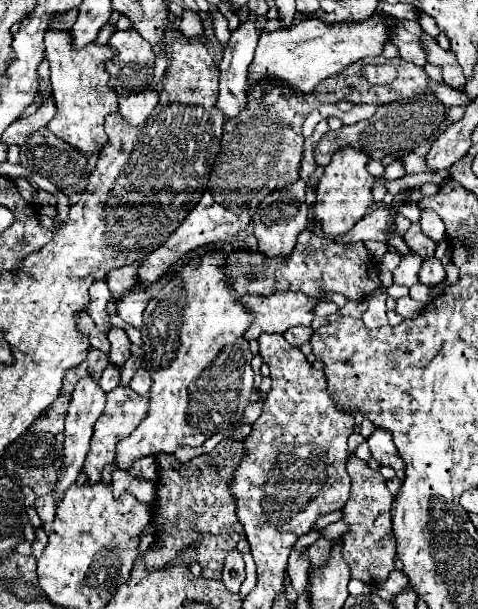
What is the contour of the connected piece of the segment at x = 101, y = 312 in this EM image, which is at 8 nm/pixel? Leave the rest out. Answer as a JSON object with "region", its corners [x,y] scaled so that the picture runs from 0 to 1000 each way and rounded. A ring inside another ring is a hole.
{"region":[[[197,463],[186,473],[186,488],[188,496],[182,507],[186,519],[199,532],[205,532],[213,545],[226,545],[230,535],[222,532],[222,525],[228,517],[220,514],[220,507],[232,491],[232,481],[222,463]]]}

